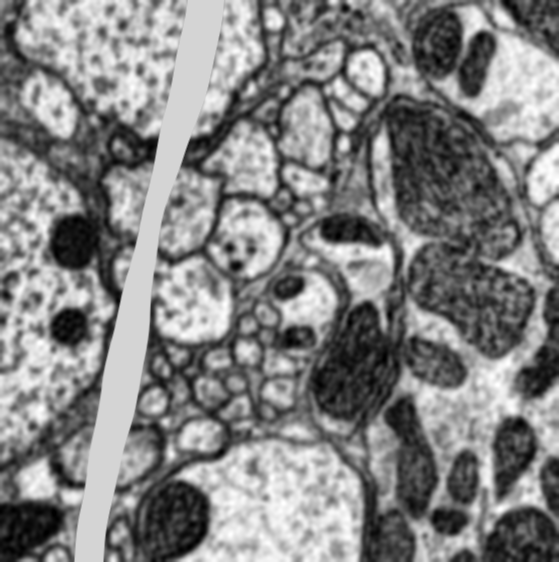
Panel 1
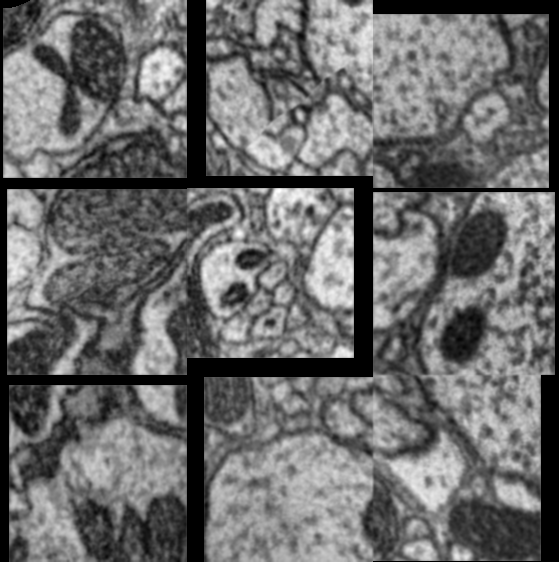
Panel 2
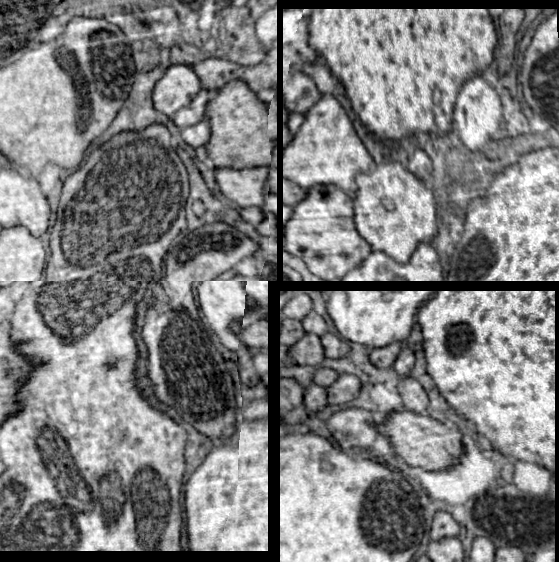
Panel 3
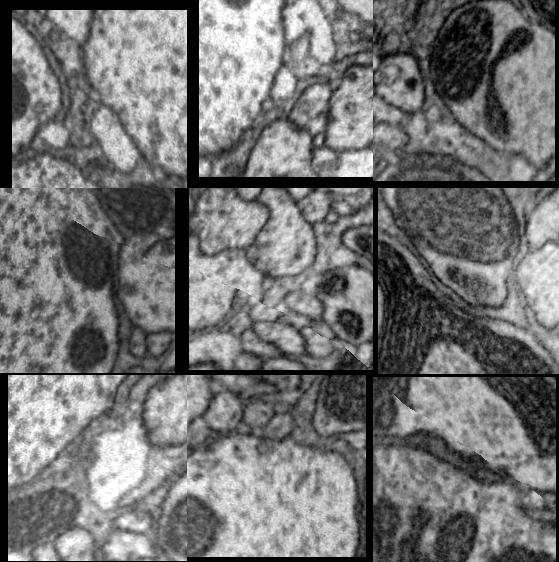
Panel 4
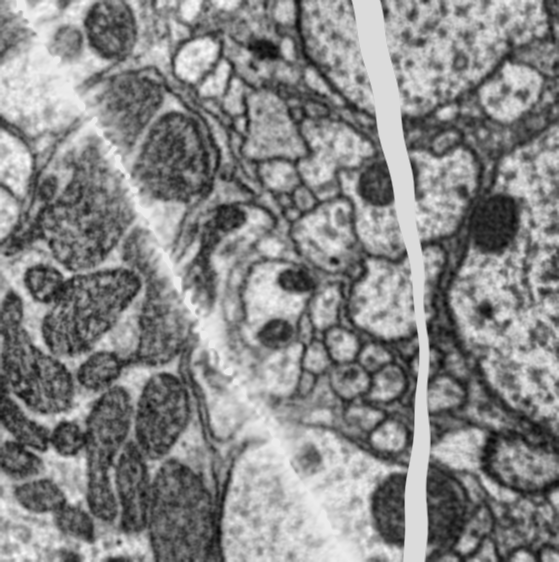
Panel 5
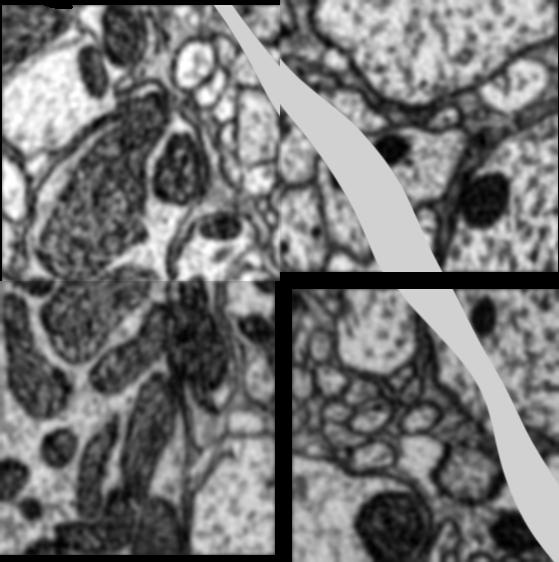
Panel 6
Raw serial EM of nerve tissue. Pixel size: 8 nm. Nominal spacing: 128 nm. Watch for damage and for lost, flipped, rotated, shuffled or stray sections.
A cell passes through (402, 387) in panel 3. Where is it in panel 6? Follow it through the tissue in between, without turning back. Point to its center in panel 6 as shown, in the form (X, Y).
(422, 417)

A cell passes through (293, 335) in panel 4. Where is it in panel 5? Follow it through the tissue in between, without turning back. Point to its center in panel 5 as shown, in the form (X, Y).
(343, 347)

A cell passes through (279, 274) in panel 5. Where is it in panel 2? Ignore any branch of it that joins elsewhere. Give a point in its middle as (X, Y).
(230, 273)

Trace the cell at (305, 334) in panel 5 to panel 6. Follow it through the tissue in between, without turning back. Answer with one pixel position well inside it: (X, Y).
(300, 346)

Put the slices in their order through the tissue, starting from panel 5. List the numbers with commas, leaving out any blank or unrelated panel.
5, 6, 1, 3, 2, 4

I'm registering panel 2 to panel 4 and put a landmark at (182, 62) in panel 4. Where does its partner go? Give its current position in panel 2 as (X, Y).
(397, 54)

